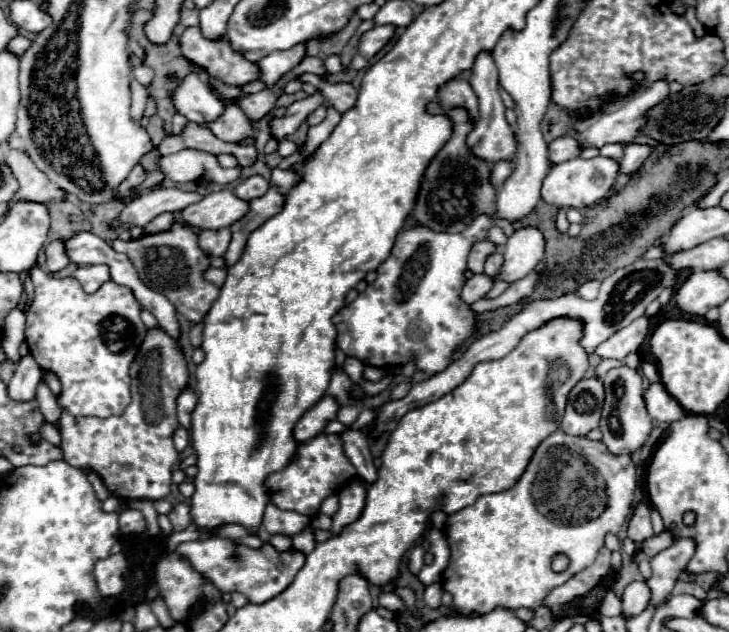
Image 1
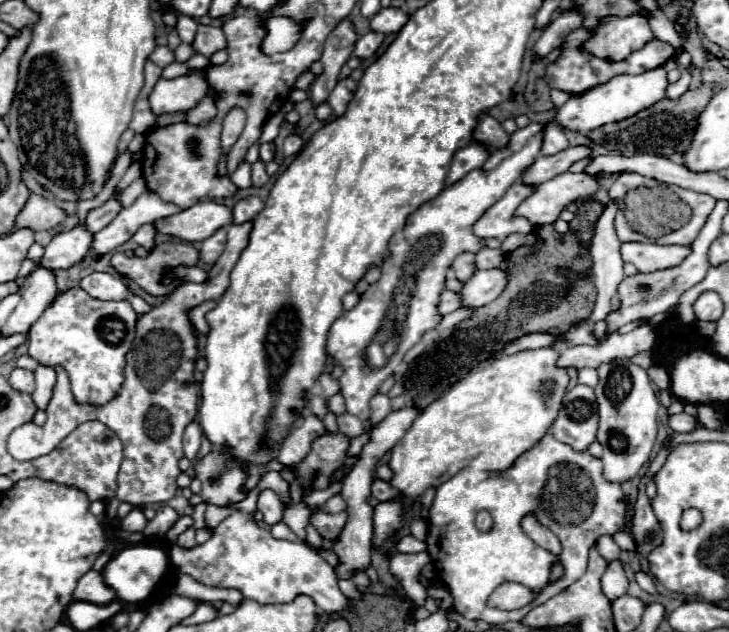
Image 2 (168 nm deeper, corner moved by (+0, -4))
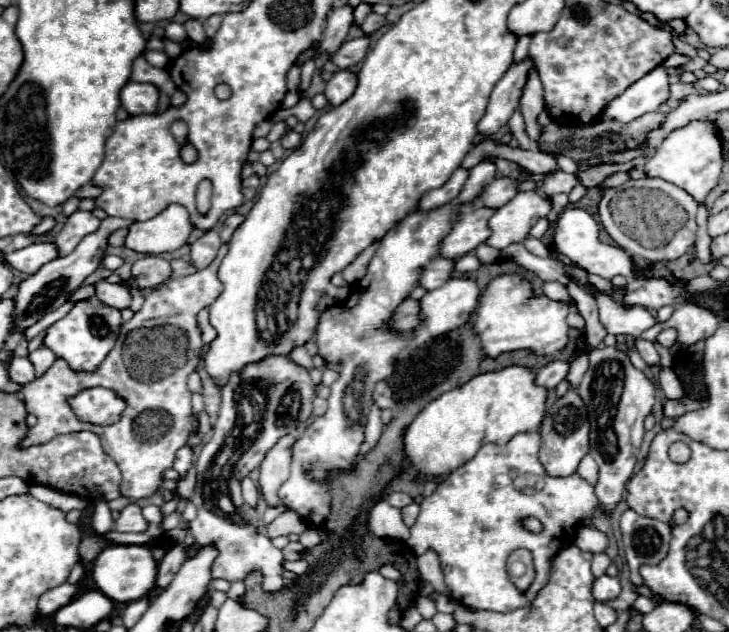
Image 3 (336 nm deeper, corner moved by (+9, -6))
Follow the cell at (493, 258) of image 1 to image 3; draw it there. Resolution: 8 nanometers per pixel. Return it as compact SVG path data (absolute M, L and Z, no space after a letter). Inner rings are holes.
M464 255L464 257L454 261L454 269L460 273L468 273L468 271L474 271L478 267L480 267L480 261L474 255Z

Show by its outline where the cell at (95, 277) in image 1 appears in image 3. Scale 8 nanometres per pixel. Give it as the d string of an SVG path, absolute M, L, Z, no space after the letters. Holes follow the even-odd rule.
M108 281L96 283L96 297L102 303L106 303L106 305L110 305L114 309L120 309L120 311L126 309L126 307L130 307L130 301L132 301L130 289L126 285L120 285L120 283L112 285Z

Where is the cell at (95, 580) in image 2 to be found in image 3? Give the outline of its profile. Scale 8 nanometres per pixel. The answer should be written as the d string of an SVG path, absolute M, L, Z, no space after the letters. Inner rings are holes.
M64 583L60 587L48 589L44 595L40 595L38 599L38 613L40 615L52 615L56 613L60 607L68 605L74 597L78 595L78 585L70 585Z

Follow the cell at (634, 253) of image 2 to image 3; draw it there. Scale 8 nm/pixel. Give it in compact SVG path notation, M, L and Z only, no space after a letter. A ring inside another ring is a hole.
M564 209L556 221L556 229L554 229L554 249L558 253L562 253L564 257L568 257L574 265L582 267L586 273L592 275L600 275L604 279L612 279L616 275L624 275L628 279L636 279L636 273L632 269L632 259L628 257L628 253L620 247L610 247L604 245L598 237L596 237L596 221L590 213L586 213L584 209Z

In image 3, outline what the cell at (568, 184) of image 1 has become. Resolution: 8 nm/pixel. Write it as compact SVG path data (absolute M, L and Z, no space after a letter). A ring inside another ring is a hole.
M526 191L514 195L506 205L494 211L488 221L492 235L486 243L494 249L504 249L510 243L524 241L530 227L550 213L550 203L538 197L536 191Z

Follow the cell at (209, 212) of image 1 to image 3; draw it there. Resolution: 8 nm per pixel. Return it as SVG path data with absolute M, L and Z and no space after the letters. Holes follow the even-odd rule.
M168 205L156 217L132 223L124 247L146 255L160 255L186 245L190 233L188 211L180 205Z

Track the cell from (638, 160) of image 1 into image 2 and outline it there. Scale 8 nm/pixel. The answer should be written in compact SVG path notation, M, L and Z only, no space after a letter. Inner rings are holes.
M609 199L605 203L605 209L603 213L599 215L599 219L595 221L593 225L593 237L591 237L591 259L593 259L593 277L595 277L595 285L597 285L597 303L595 303L595 309L593 309L593 315L591 315L591 321L595 323L595 329L593 333L597 333L597 339L599 341L605 341L605 315L609 313L611 309L611 299L615 297L615 291L617 291L617 285L623 277L623 259L621 259L621 253L619 253L619 247L621 247L621 241L617 239L615 235L615 213L617 213L617 201L615 199Z

